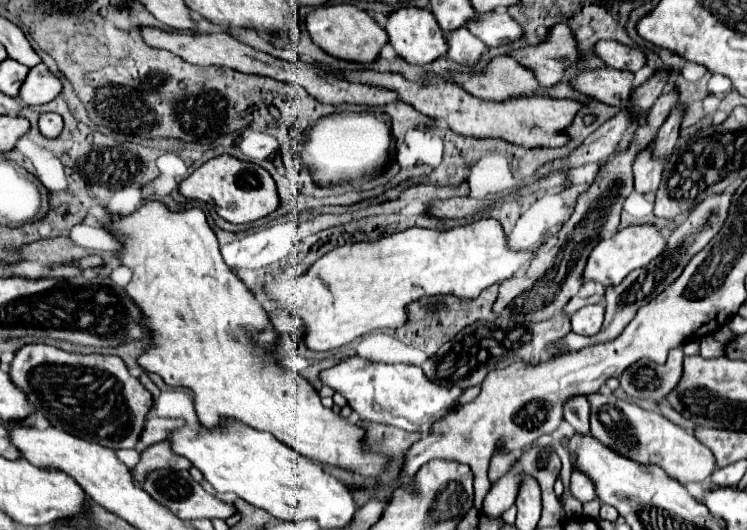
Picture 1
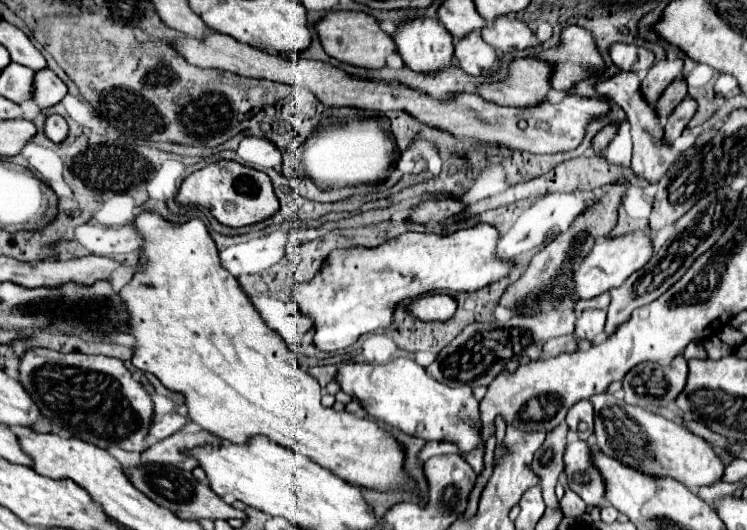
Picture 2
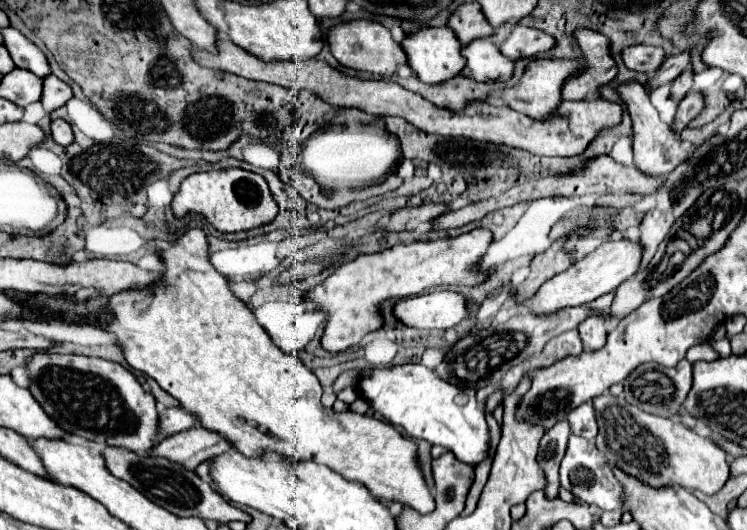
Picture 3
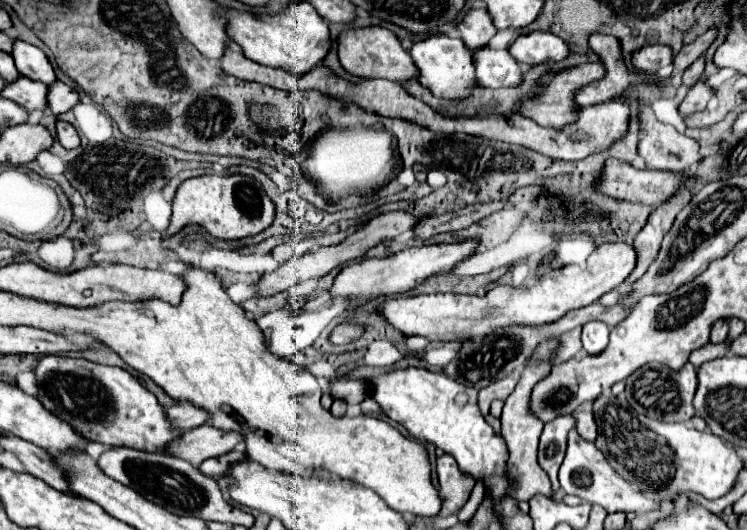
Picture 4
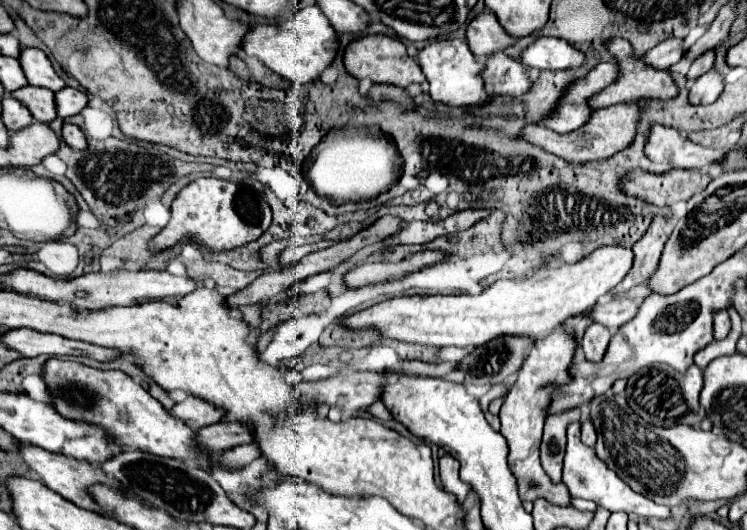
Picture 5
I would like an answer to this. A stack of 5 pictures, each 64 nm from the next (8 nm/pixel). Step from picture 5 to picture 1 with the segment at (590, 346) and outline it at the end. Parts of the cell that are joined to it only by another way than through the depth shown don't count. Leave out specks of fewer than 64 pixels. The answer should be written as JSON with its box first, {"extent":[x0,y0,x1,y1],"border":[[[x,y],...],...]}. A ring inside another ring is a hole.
{"extent":[572,304,604,336],"border":[[[594,304],[594,306],[584,306],[576,314],[572,314],[572,332],[582,334],[582,336],[594,336],[600,332],[604,322],[604,306]]]}

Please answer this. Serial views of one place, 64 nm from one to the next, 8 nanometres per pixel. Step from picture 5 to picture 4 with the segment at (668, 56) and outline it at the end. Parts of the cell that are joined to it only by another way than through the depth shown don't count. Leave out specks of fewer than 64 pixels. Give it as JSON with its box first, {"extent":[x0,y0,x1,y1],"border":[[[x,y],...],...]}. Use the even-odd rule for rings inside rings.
{"extent":[632,44,674,74],"border":[[[656,44],[656,46],[644,46],[640,52],[634,52],[632,64],[640,72],[656,74],[662,66],[670,66],[674,60],[674,50],[666,44]]]}

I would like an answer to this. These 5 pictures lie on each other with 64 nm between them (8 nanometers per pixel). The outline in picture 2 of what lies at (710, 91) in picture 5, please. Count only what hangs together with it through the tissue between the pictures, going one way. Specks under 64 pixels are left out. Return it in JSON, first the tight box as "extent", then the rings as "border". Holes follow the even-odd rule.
{"extent":[664,98,698,142],"border":[[[684,98],[684,100],[676,106],[676,110],[670,114],[670,118],[668,118],[666,126],[664,126],[664,140],[674,142],[674,140],[682,134],[682,130],[684,130],[686,124],[690,122],[690,118],[696,114],[696,108],[698,108],[696,100]]]}

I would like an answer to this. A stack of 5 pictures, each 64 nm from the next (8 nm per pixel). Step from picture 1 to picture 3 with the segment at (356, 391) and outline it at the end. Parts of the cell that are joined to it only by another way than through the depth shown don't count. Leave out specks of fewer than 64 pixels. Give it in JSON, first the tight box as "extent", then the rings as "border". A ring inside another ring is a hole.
{"extent":[358,364,490,468],"border":[[[404,364],[392,368],[366,370],[358,382],[360,394],[380,412],[386,422],[400,426],[412,438],[428,440],[448,448],[460,462],[476,468],[490,452],[490,430],[484,412],[476,402],[474,388],[460,388],[436,376],[434,370],[422,364]]]}

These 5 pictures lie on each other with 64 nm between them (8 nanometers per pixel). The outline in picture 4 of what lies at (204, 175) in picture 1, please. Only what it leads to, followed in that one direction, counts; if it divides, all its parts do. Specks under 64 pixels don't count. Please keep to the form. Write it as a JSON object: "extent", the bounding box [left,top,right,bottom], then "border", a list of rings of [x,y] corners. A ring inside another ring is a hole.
{"extent":[162,174,274,242],"border":[[[208,174],[208,176],[190,178],[176,190],[176,196],[172,200],[172,220],[170,220],[170,226],[162,238],[170,238],[170,236],[178,234],[184,226],[196,224],[196,226],[204,228],[212,238],[230,242],[230,240],[240,240],[240,238],[254,236],[258,232],[266,230],[272,224],[272,220],[274,220],[274,204],[270,198],[266,198],[264,188],[256,180],[252,180],[248,176],[214,176],[214,174]]]}

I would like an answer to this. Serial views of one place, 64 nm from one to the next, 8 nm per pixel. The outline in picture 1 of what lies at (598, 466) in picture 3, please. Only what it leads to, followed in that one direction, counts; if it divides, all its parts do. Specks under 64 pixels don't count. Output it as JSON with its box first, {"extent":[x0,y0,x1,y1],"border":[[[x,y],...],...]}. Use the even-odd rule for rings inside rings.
{"extent":[572,468,596,502],"border":[[[572,468],[572,494],[580,500],[580,502],[592,502],[596,496],[596,488],[592,484],[592,480],[588,480],[588,476],[584,476],[584,472]]]}

